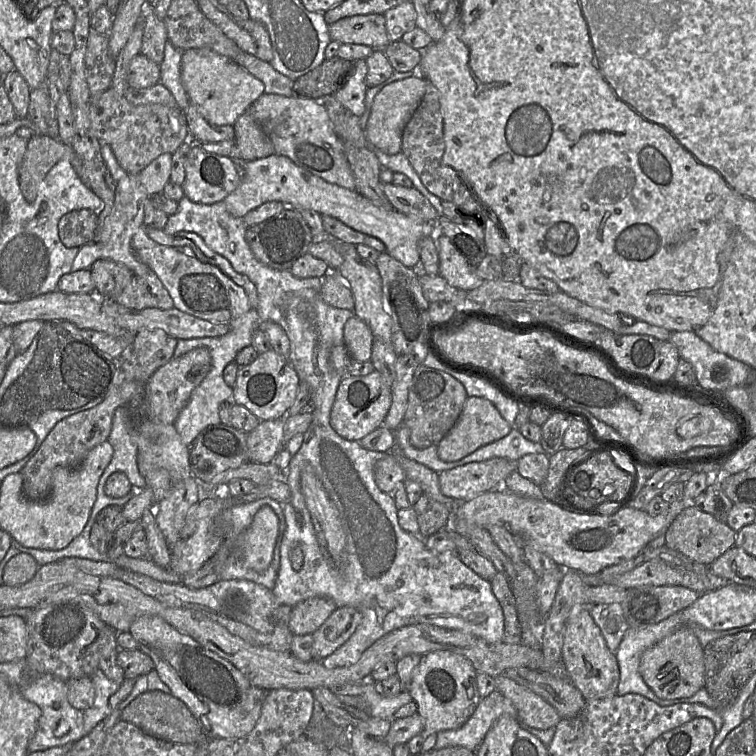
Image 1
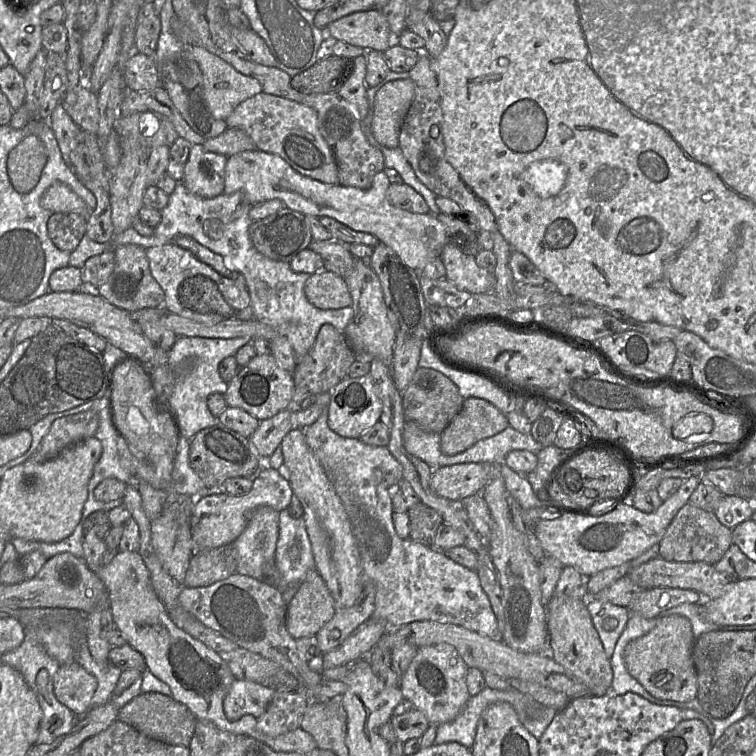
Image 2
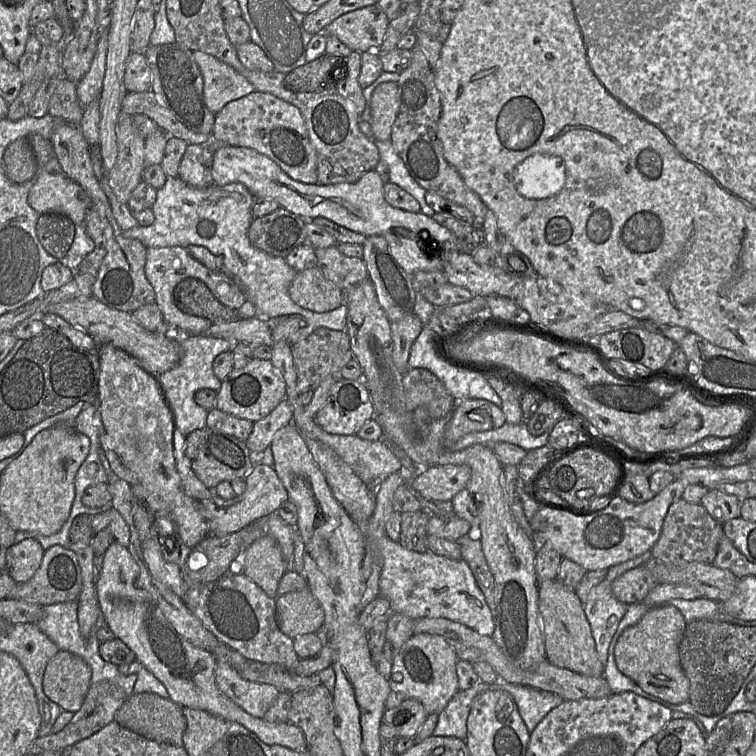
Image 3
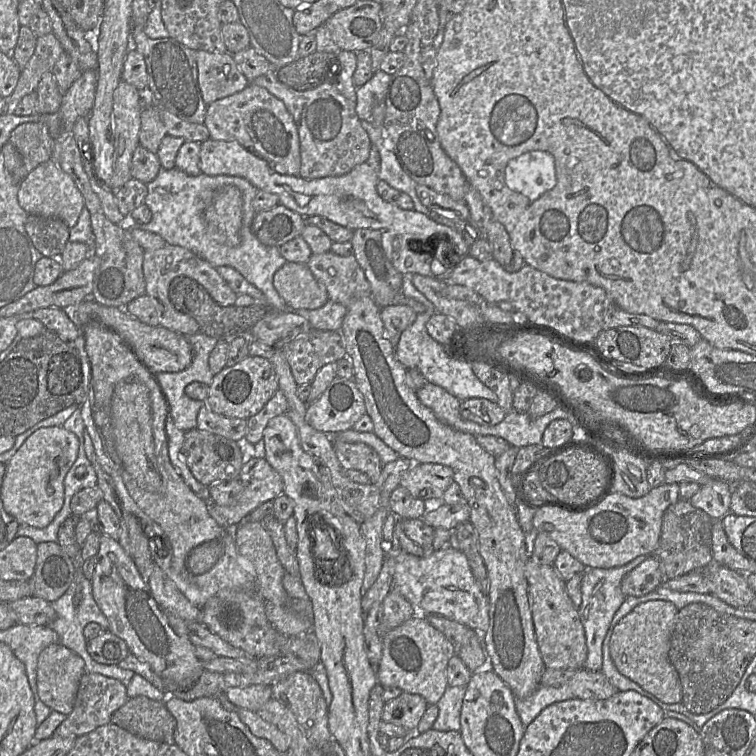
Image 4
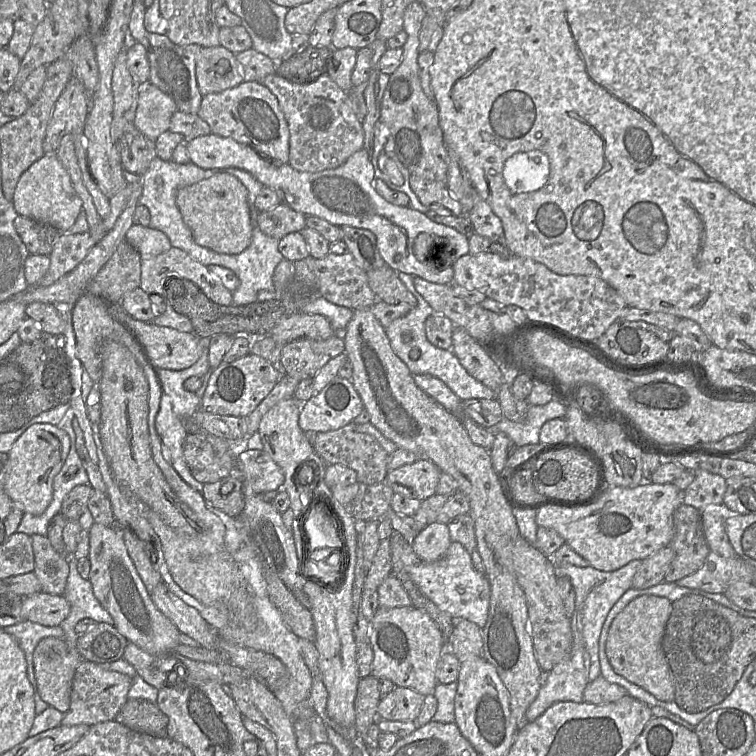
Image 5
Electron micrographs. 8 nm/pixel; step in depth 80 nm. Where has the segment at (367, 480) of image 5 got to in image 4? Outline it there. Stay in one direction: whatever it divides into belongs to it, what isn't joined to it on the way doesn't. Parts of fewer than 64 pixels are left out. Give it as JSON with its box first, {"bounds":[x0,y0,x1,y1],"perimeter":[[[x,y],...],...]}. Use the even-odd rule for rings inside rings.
{"bounds":[332,438,383,484],"perimeter":[[[333,438],[332,440],[337,458],[345,470],[359,470],[369,476],[371,484],[378,483],[383,464],[372,447],[364,443],[348,443]]]}

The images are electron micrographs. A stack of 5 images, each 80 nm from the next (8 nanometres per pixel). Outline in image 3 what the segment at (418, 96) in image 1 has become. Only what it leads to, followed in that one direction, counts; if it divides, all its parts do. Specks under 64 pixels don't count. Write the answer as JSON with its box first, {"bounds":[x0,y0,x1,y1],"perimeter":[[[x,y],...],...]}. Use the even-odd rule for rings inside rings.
{"bounds":[369,82,399,140],"perimeter":[[[397,82],[382,83],[374,90],[369,123],[376,140],[390,140],[392,127],[399,112],[399,105]]]}

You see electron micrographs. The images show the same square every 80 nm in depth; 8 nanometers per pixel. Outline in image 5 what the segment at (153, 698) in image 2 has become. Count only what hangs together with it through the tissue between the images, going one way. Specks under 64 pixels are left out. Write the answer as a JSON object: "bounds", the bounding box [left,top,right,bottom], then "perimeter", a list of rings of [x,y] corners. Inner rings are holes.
{"bounds":[115,699,168,737],"perimeter":[[[128,699],[117,713],[115,721],[155,737],[167,737],[168,717],[156,703],[146,699]]]}

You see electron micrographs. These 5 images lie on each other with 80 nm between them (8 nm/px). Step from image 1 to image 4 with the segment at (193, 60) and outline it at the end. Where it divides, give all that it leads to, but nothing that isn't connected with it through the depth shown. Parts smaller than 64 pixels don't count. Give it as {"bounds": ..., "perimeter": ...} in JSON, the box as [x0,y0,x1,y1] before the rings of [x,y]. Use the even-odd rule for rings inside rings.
{"bounds":[195,50,250,106],"perimeter":[[[195,50],[198,84],[208,106],[212,102],[244,90],[250,83],[236,65],[233,54]]]}

